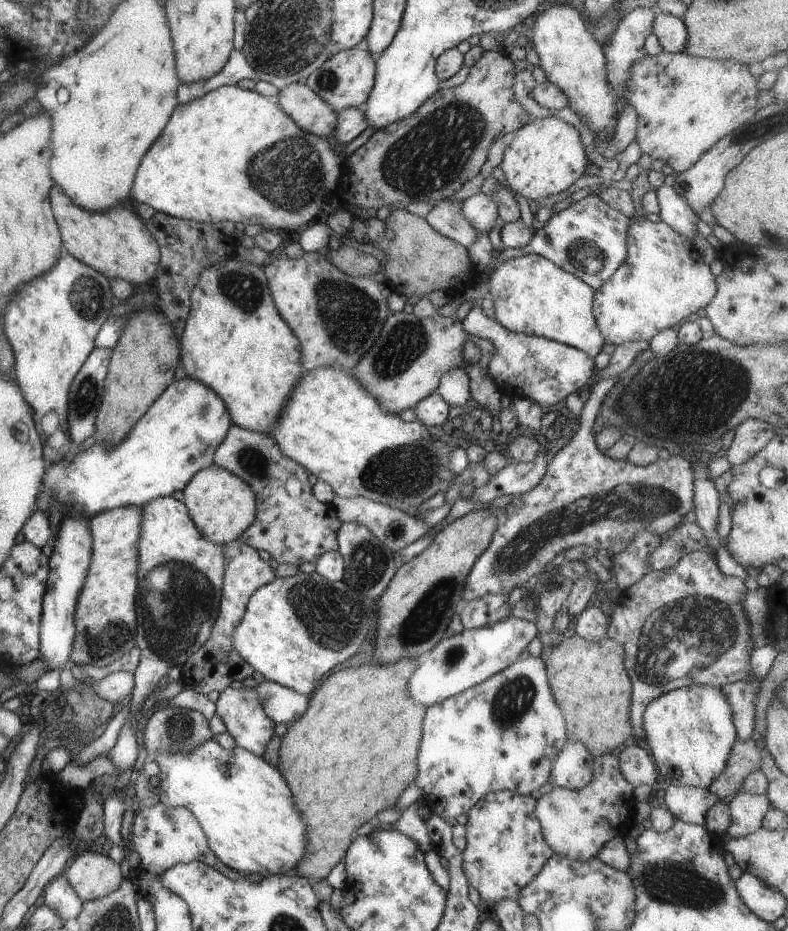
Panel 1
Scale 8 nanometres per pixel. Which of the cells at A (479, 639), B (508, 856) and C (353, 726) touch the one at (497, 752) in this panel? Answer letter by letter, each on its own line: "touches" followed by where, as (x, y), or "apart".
A: touches (471, 685)
B: touches (497, 790)
C: touches (417, 744)

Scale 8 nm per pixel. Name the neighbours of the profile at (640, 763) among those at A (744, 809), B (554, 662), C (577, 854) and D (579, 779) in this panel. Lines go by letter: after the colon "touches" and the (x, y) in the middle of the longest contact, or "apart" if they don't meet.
A: apart
B: touches (623, 745)
C: touches (620, 771)
D: apart

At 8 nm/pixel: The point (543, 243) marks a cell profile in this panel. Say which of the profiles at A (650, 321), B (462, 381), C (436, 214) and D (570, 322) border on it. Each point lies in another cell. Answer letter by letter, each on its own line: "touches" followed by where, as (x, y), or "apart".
A: touches (622, 259)
B: apart
C: apart
D: touches (563, 269)

